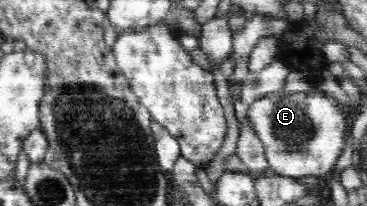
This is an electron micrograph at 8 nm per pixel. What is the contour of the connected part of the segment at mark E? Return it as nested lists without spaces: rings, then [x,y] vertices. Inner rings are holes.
[[[313,87],[307,93],[287,94],[284,89],[269,93],[265,98],[249,105],[246,117],[253,131],[261,138],[268,165],[276,172],[287,177],[299,177],[313,175],[319,178],[327,177],[334,172],[337,160],[345,149],[346,114],[339,101],[328,94]]]

